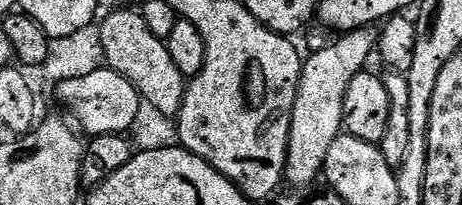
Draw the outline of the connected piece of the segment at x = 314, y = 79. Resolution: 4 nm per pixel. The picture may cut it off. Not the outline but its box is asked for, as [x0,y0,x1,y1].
[285,27,378,188]

